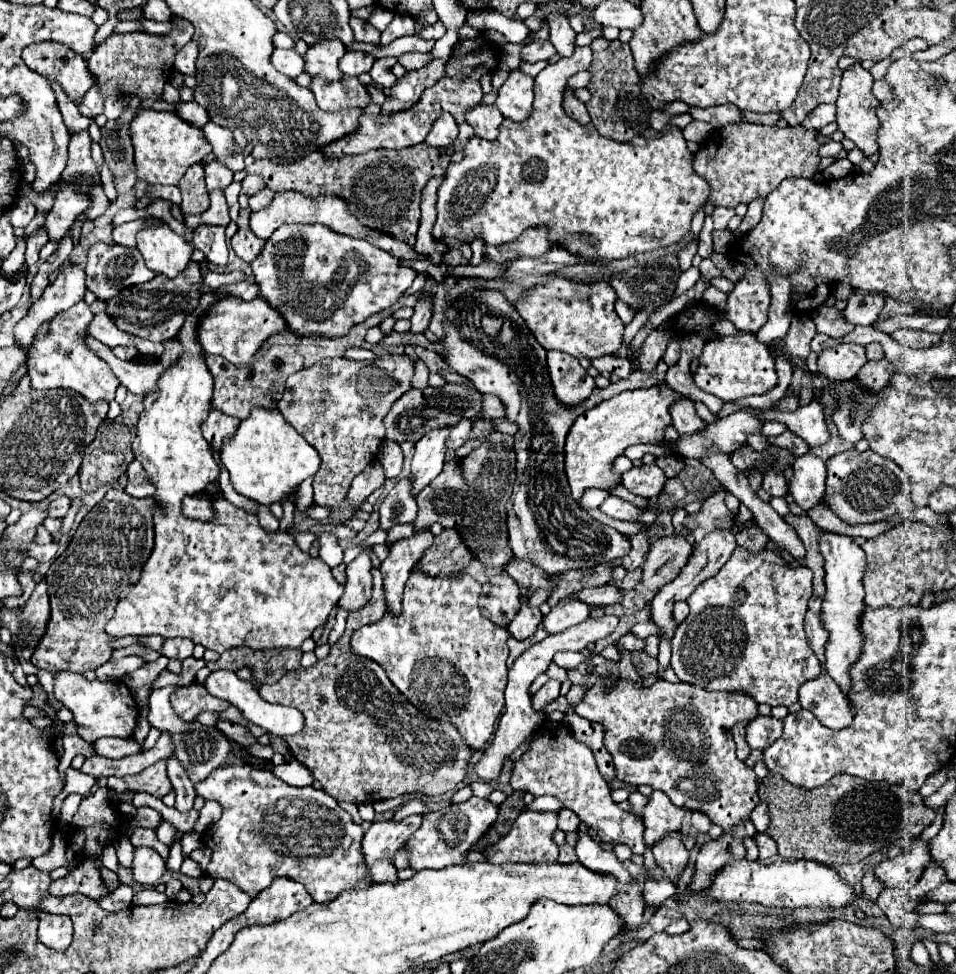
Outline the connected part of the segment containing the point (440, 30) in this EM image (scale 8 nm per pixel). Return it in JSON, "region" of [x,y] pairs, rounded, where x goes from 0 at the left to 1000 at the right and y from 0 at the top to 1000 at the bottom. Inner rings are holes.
{"region":[[[458,22],[454,26],[441,25],[441,31],[437,33],[439,39],[446,39],[446,41],[458,41],[462,39],[467,33],[465,27],[462,23]]]}

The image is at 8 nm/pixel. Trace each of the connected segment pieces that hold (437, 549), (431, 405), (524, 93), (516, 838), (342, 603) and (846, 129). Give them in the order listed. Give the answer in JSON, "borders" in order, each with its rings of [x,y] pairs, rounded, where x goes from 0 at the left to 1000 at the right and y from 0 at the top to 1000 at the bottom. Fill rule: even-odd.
{"borders":[[[[464,544],[460,550],[456,550],[454,559],[444,567],[441,575],[435,583],[450,591],[458,591],[462,587],[479,589],[483,587],[496,571],[492,571],[492,565],[485,563],[483,550],[479,550],[479,544]]],[[[467,394],[464,398],[446,398],[446,400],[435,400],[431,398],[429,402],[421,405],[404,425],[402,437],[404,437],[404,452],[410,454],[437,454],[446,444],[458,437],[475,437],[481,429],[496,431],[502,427],[504,419],[504,405],[498,398],[490,398],[483,394]]],[[[544,72],[533,74],[531,82],[521,92],[517,109],[529,121],[548,123],[550,119],[554,119],[554,113],[556,113],[556,103],[559,103],[556,84],[559,82],[550,76],[546,76]]],[[[548,834],[540,840],[536,852],[525,858],[519,867],[513,867],[504,877],[515,887],[527,885],[567,885],[567,883],[582,883],[584,869],[577,862],[579,852],[584,850],[584,836],[582,834]]],[[[383,561],[379,563],[377,571],[370,573],[364,583],[362,583],[362,606],[358,610],[358,614],[354,616],[356,624],[362,626],[374,626],[379,624],[379,620],[383,620],[387,616],[387,608],[389,608],[389,575],[387,575],[389,563]]],[[[900,64],[891,66],[889,70],[883,72],[883,78],[881,78],[881,90],[879,90],[879,99],[874,103],[874,109],[877,109],[877,115],[874,115],[874,125],[877,125],[877,131],[883,136],[885,142],[889,142],[906,160],[912,160],[918,156],[918,146],[916,146],[916,140],[918,140],[918,119],[916,119],[916,111],[918,111],[918,101],[912,97],[912,86],[914,86],[914,80],[908,72],[902,70]]]]}

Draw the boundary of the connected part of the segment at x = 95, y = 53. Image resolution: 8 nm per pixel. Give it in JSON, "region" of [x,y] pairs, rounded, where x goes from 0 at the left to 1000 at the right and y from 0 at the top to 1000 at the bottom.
{"region":[[[186,21],[184,29],[174,35],[155,35],[155,33],[136,33],[136,35],[115,35],[107,45],[96,51],[92,62],[94,74],[100,78],[103,94],[111,99],[128,99],[128,97],[144,97],[146,101],[165,101],[169,97],[172,86],[178,82],[178,64],[186,51],[197,45],[199,39],[199,23]]]}

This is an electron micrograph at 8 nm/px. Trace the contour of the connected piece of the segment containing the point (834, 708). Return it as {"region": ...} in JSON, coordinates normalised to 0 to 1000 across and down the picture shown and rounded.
{"region":[[[864,686],[856,696],[837,704],[837,723],[866,747],[883,747],[893,737],[883,710],[868,698]]]}

